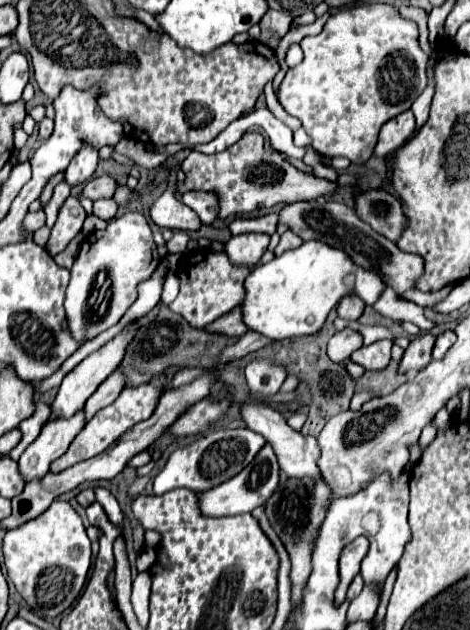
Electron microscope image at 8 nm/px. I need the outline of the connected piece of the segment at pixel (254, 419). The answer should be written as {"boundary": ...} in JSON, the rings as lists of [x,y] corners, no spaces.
{"boundary":[[[245,403],[241,405],[241,419],[247,423],[249,429],[253,429],[255,433],[263,435],[265,441],[273,447],[277,459],[279,459],[279,467],[291,477],[291,475],[317,475],[319,467],[317,467],[317,439],[315,437],[305,437],[297,431],[293,431],[285,417],[279,411],[273,411],[271,407],[263,405],[263,403]]]}

